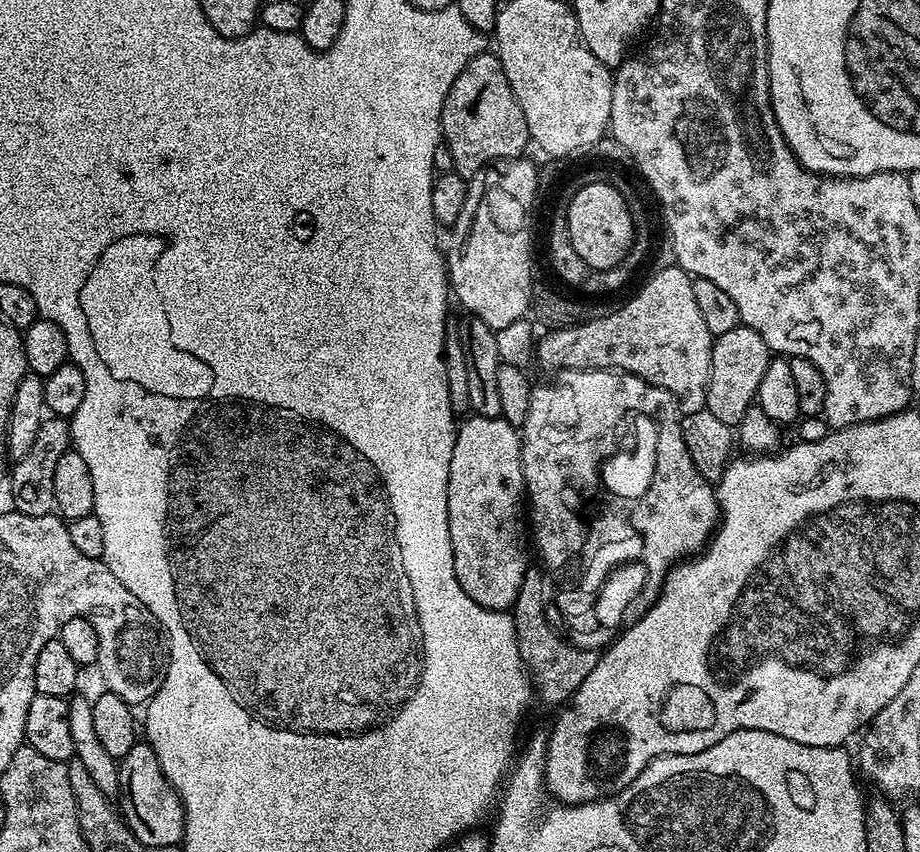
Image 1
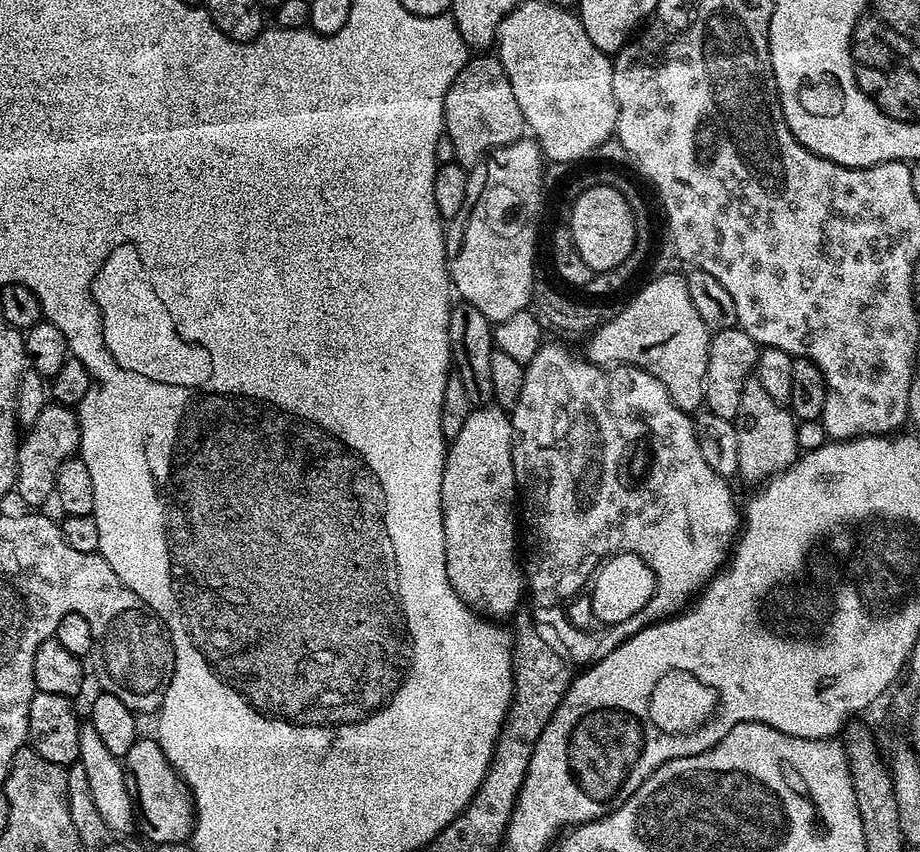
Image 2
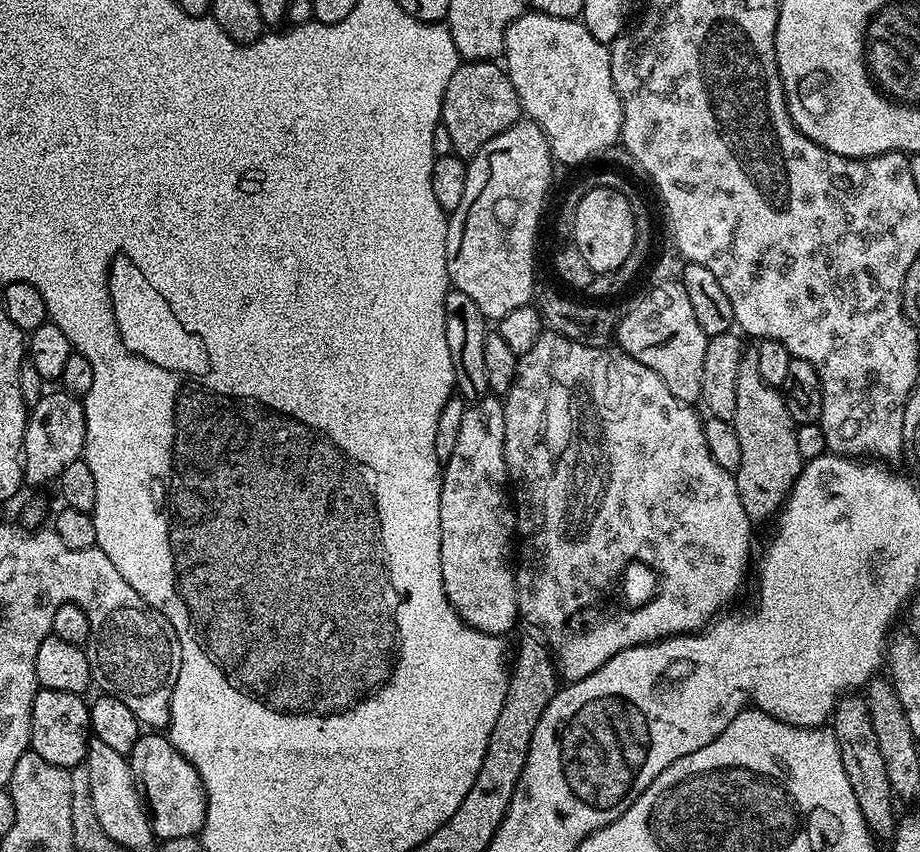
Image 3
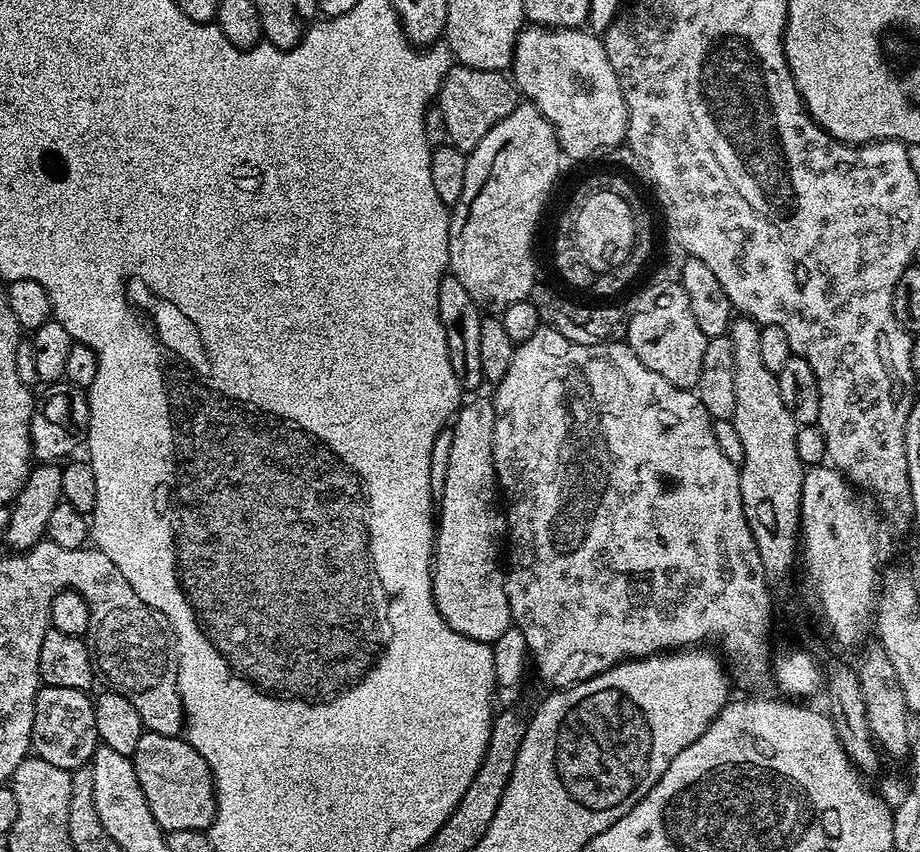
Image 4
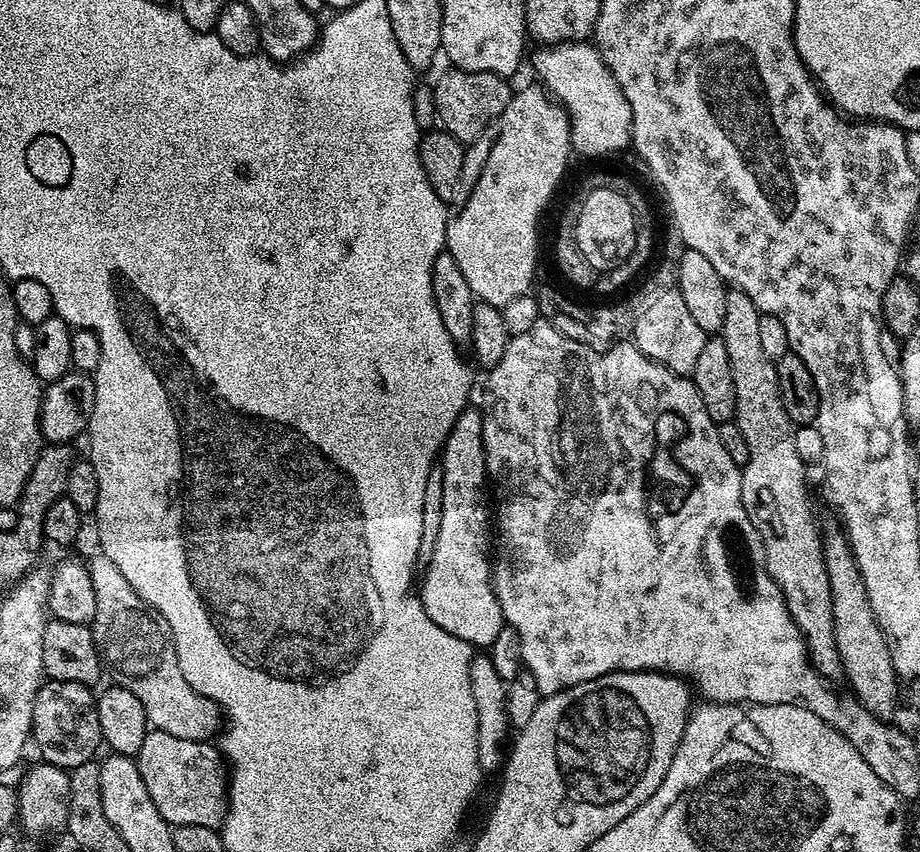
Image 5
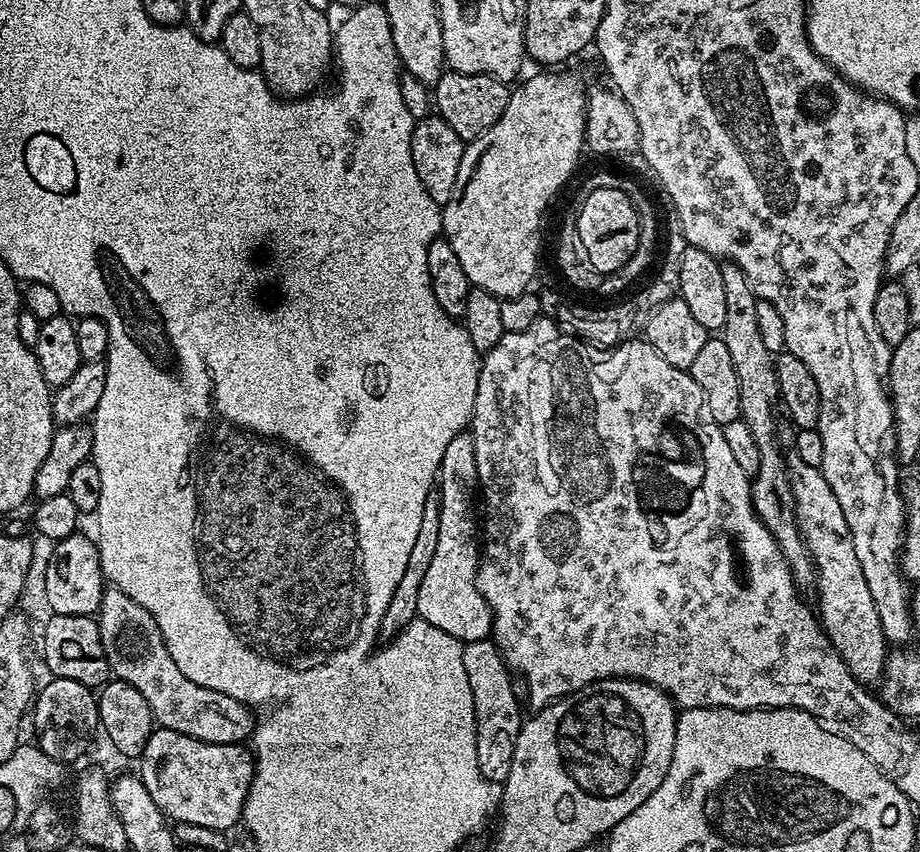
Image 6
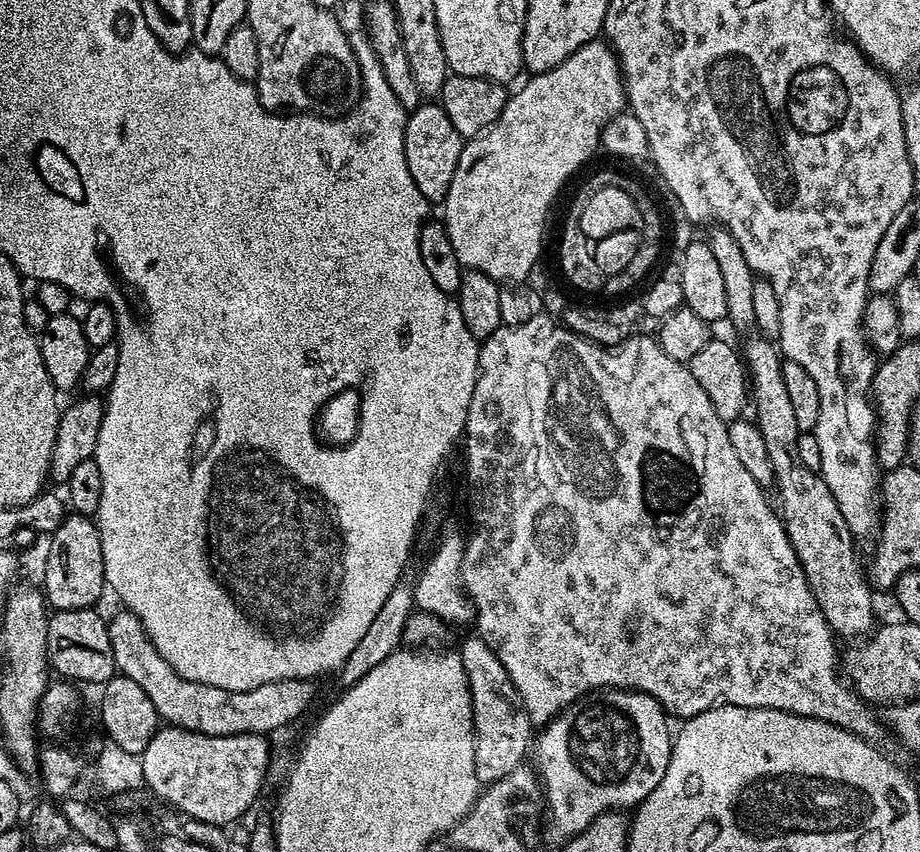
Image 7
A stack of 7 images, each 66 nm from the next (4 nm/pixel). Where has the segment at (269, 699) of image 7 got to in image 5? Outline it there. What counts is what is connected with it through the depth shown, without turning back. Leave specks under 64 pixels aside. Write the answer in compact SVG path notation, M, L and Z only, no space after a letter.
M96 554L88 564L88 573L94 586L94 598L98 602L98 610L94 614L90 627L96 649L100 651L103 667L107 671L109 668L120 679L117 681L122 687L130 690L130 694L134 694L134 698L142 702L142 710L146 710L146 718L155 731L174 734L174 738L183 740L211 741L213 739L211 736L215 737L222 728L221 710L213 700L198 694L194 686L186 682L186 678L182 675L182 666L178 666L178 654L172 645L172 631L168 628L166 618L158 615L137 594L134 586L126 582L122 572L118 570L118 566L114 566L114 562L110 562L110 558Z

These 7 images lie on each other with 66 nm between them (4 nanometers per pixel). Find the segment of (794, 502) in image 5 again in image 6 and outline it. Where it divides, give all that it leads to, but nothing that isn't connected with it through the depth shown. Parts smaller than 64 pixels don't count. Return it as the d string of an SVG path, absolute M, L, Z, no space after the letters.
M723 263L721 270L722 286L726 286L726 322L722 329L722 338L726 342L726 350L730 350L730 359L734 361L734 370L738 374L738 398L742 398L740 419L746 422L746 426L750 426L750 434L754 434L754 442L758 442L760 451L760 465L751 477L752 505L766 530L770 530L770 534L778 542L784 560L790 566L792 577L796 580L797 588L811 589L816 583L816 567L796 524L794 494L790 490L784 452L778 443L776 408L778 412L780 391L776 377L776 361L774 353L766 350L761 331L758 330L756 289L737 264Z

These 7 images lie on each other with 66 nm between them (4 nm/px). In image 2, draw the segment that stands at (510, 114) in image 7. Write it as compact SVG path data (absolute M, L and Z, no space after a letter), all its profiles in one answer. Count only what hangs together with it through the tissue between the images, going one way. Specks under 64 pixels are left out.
M521 138L489 152L470 169L466 186L466 202L446 228L448 279L463 303L482 310L493 325L510 314L525 311L533 303L532 285L536 273L536 219L540 216L540 195L544 192L546 161L539 144L532 138Z

